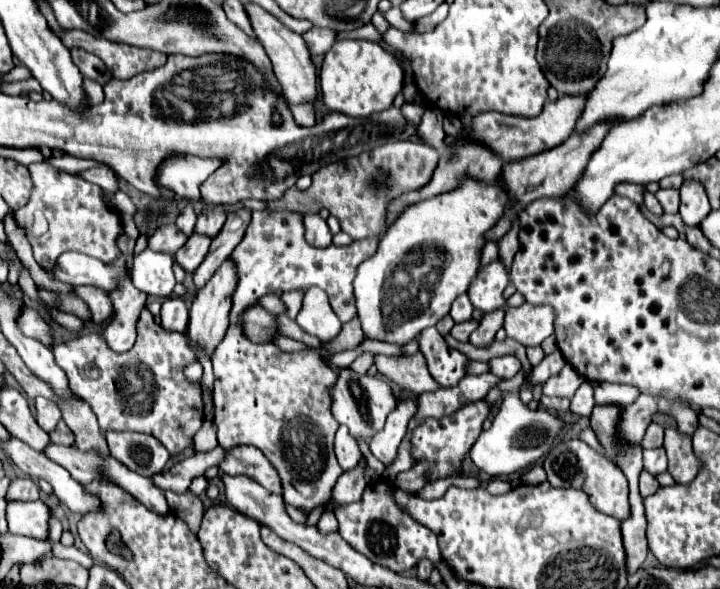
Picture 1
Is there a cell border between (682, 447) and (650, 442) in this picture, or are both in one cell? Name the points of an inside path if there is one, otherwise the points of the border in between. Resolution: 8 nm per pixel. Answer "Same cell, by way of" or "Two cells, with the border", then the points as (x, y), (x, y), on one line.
Two cells, with the border (663, 447), (665, 427)

